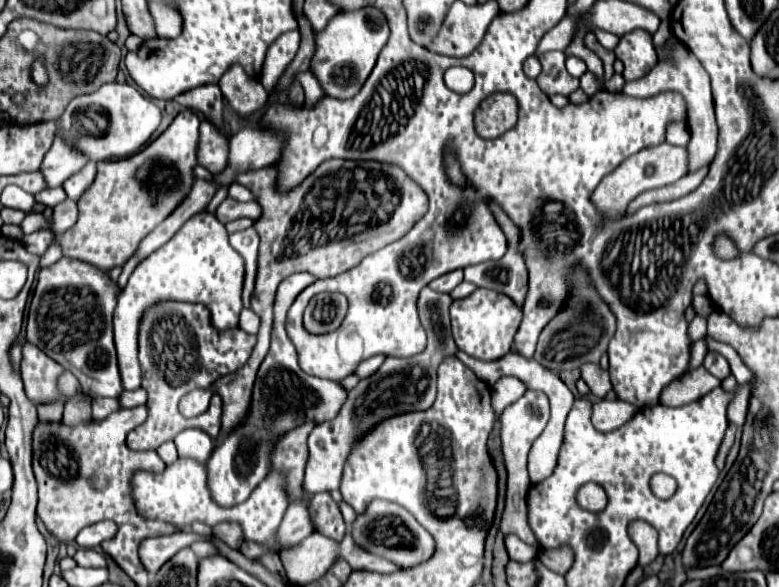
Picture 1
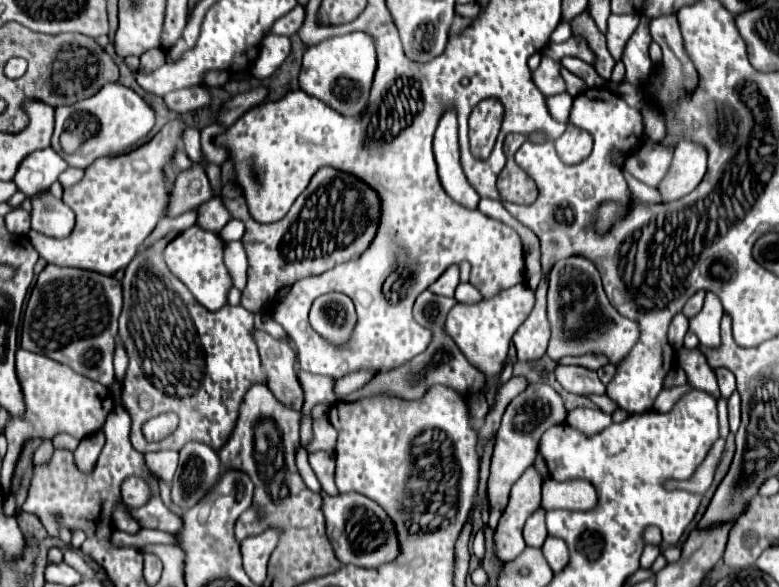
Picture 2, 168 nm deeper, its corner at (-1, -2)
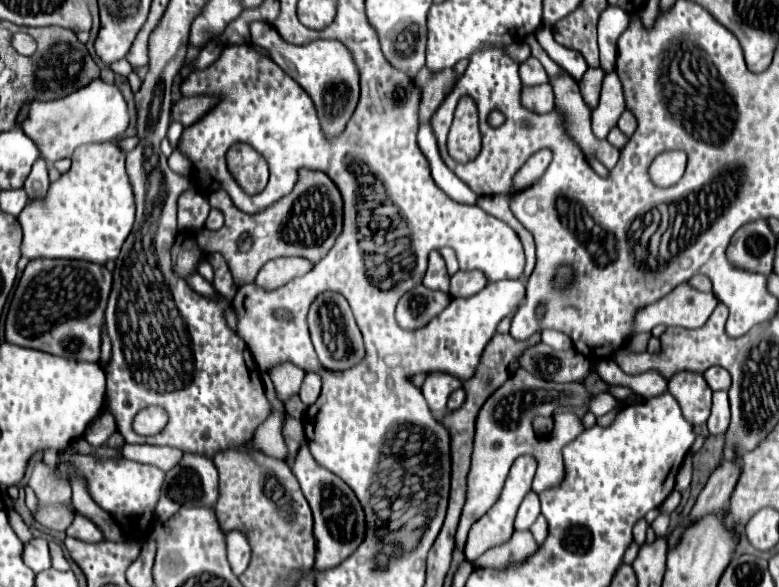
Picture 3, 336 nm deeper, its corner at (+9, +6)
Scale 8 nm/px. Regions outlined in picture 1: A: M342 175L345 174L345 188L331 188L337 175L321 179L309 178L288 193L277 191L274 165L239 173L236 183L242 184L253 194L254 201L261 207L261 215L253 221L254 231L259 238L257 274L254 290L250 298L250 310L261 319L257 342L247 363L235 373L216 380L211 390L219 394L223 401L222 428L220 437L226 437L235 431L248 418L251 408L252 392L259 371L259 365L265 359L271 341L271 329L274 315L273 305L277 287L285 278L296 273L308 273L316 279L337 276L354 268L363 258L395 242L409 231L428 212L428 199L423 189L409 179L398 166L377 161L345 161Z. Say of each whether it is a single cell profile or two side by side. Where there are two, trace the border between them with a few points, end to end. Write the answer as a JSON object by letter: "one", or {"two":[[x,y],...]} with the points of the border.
{"A":"one"}

